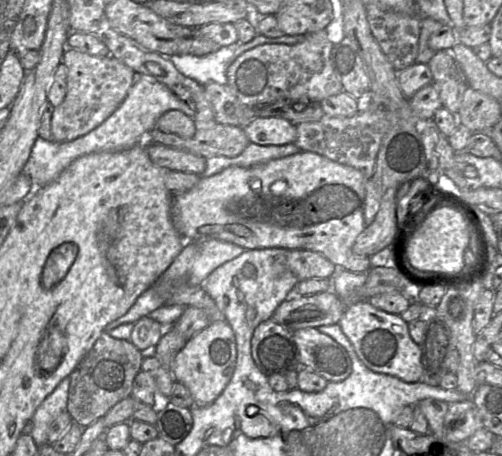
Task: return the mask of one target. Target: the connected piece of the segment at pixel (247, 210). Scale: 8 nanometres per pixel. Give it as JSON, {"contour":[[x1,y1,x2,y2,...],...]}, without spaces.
{"contour":[[299,152,252,167,231,166,209,177,201,177,190,190,173,196,172,221,187,242,220,240,245,250,283,248,310,250,330,260,337,268,368,272,369,257,353,253,357,236,364,230,365,176,351,166,313,152]]}

